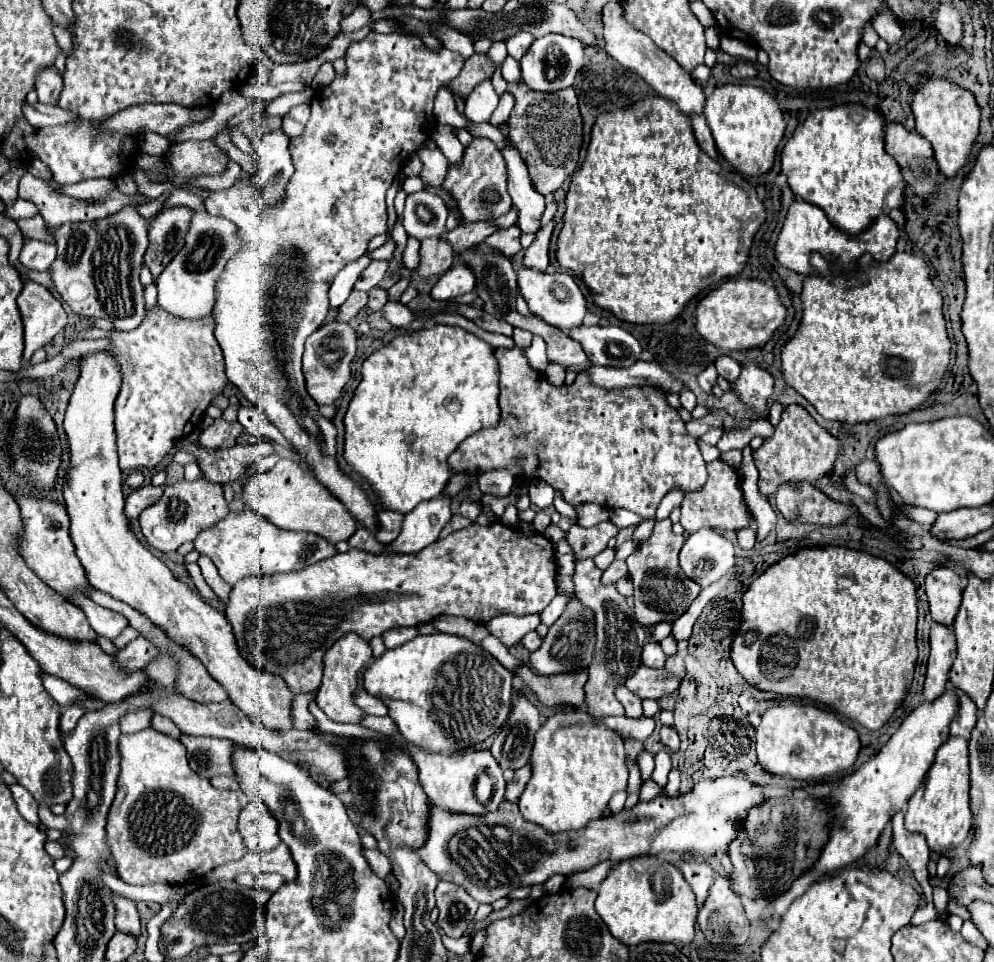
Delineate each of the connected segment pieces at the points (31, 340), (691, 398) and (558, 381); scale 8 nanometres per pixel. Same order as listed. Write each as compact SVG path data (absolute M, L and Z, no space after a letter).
M24 283L18 295L18 309L24 323L24 361L28 363L32 353L58 335L66 325L66 311L62 303L40 283Z
M684 385L684 391L680 391L680 403L686 411L692 411L696 407L696 395L690 391L688 385Z
M550 363L550 365L546 367L544 375L546 375L546 379L548 379L552 385L556 385L556 387L562 387L562 385L564 385L564 369L562 369L562 367Z

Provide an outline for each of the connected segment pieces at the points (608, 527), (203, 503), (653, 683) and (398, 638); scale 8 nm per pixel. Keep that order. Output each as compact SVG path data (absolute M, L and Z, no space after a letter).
M604 521L588 529L572 525L566 539L572 545L576 559L582 559L582 557L596 557L600 551L604 551L608 547L608 541L616 537L616 533L618 529L610 521Z
M180 479L180 481L174 481L172 485L166 485L162 497L154 505L144 509L138 521L148 545L156 547L162 553L170 553L170 551L176 551L186 541L194 541L202 529L216 525L228 513L230 511L224 499L222 485L210 483L206 479L196 479L196 481Z
M680 655L668 657L662 669L638 667L636 673L626 681L626 689L640 699L660 699L662 695L674 693L684 677L684 661Z
M394 627L394 629L386 631L386 635L382 635L382 639L388 649L394 649L394 647L400 647L400 645L412 641L416 635L418 635L418 629L414 629L414 627Z

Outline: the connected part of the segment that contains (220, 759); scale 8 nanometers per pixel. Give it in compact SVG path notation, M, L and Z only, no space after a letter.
M180 735L180 741L188 749L190 767L206 777L212 779L216 775L232 775L232 743L228 739L216 737L196 737L196 735Z

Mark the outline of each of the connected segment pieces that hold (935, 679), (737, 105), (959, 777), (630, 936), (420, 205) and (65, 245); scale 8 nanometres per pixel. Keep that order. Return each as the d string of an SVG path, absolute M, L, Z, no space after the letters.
M932 623L930 659L928 659L928 671L926 671L926 681L924 681L926 701L936 699L946 689L948 671L952 667L954 655L956 655L956 643L954 643L952 629L942 623Z
M742 83L720 85L706 99L704 117L712 129L720 155L726 157L734 169L744 175L762 175L770 171L776 147L784 137L786 121L778 103L764 89Z
M950 737L936 753L936 761L926 773L922 787L910 797L906 811L906 831L922 833L928 847L936 855L958 847L972 831L972 805L970 805L970 783L968 783L968 741L962 737Z
M642 857L616 863L600 883L596 911L608 925L610 933L626 945L644 941L690 943L694 939L696 901L682 873L664 859Z
M418 191L406 197L404 207L404 229L418 241L426 237L440 237L446 231L448 209L440 197L428 191Z
M116 213L92 223L66 223L52 235L56 237L58 257L54 261L54 267L50 267L50 277L56 291L72 307L72 311L80 317L110 319L120 331L134 331L134 327L140 327L142 319L146 317L144 287L138 279L142 257L148 247L146 219L138 213Z

